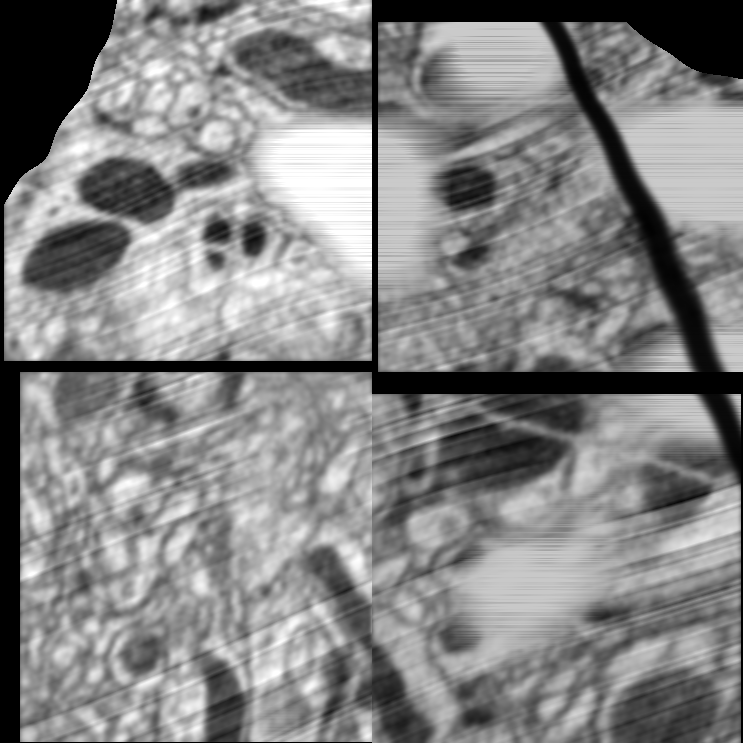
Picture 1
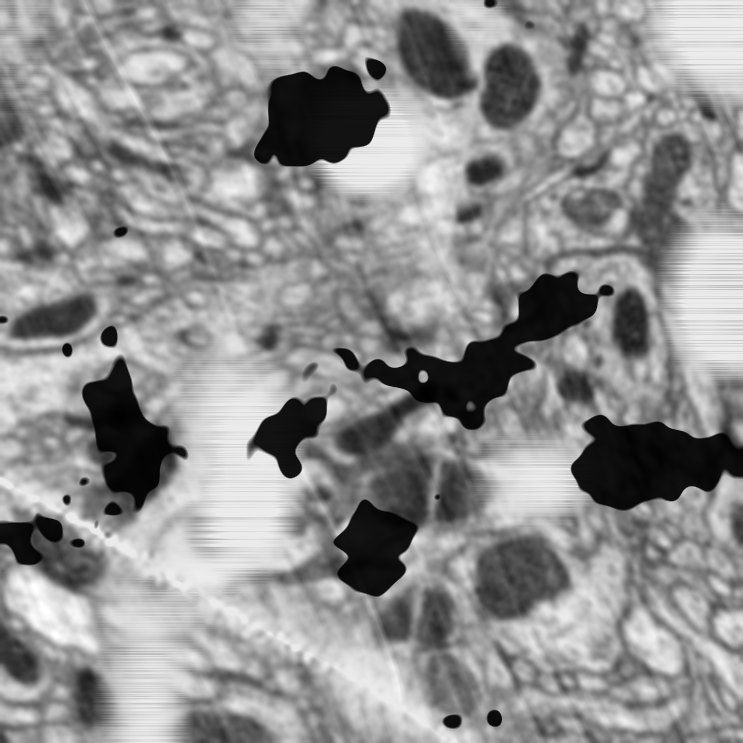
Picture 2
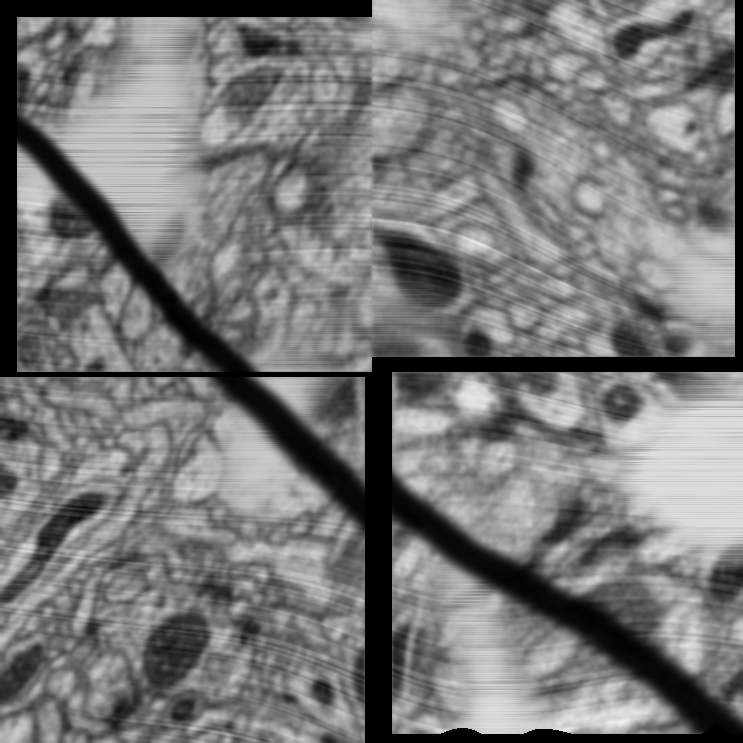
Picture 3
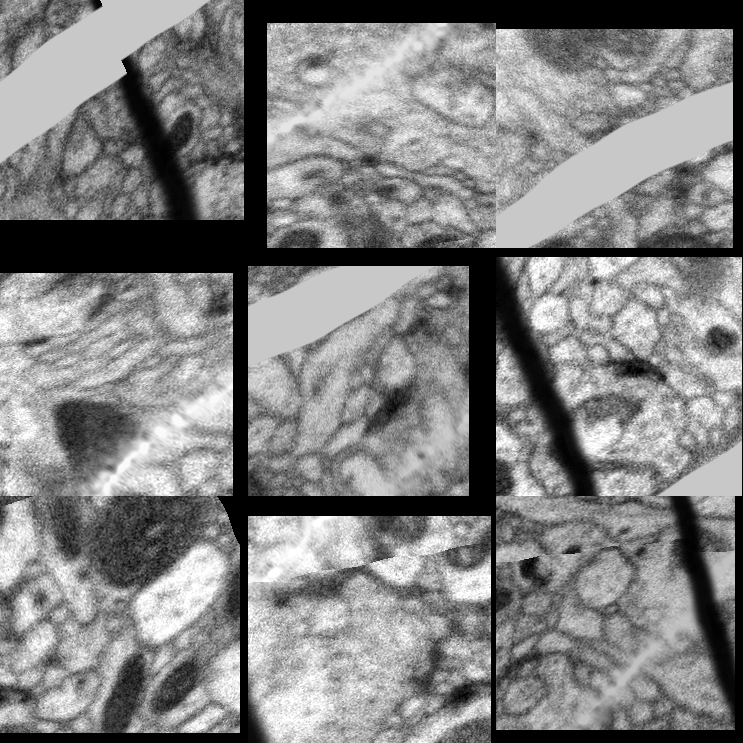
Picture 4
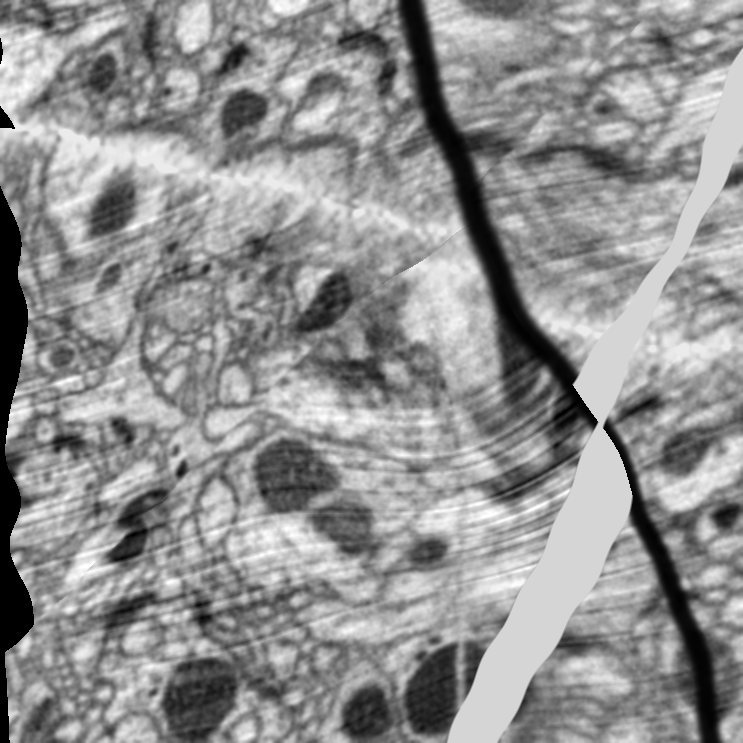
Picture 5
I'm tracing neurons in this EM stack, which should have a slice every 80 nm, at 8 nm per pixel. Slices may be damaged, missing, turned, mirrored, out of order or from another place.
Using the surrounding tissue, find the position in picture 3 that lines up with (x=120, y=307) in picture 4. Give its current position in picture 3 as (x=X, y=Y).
(x=446, y=132)

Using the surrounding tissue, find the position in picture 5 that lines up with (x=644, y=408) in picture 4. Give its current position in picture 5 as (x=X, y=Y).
(x=363, y=79)

